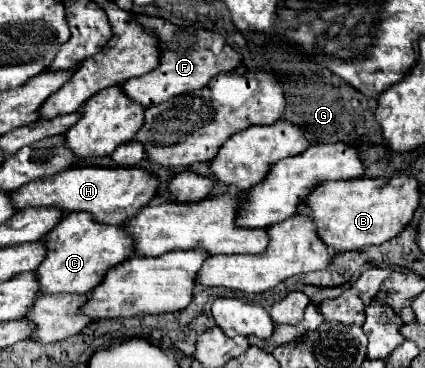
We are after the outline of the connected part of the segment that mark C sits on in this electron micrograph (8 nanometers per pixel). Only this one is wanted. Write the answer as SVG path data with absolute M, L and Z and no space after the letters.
M66 214L44 238L46 256L36 268L40 294L88 294L106 270L132 256L132 240L120 226L98 226L90 214Z

